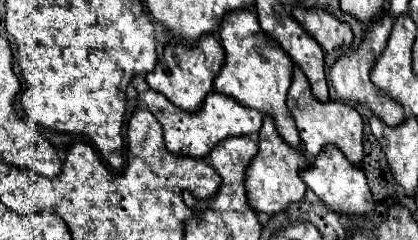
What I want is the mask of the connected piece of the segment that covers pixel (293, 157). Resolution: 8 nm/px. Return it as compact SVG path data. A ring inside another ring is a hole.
M264 117L264 123L262 123L262 129L258 135L260 135L260 149L248 165L246 191L248 191L250 205L256 211L272 215L272 213L282 211L290 203L304 199L306 185L300 177L300 169L304 169L308 165L308 157L304 153L304 149L294 149L280 137L280 133L276 131L276 125L272 123L270 117Z

